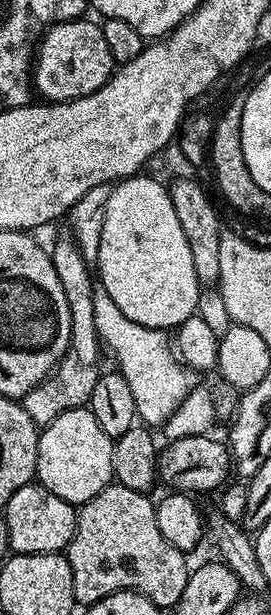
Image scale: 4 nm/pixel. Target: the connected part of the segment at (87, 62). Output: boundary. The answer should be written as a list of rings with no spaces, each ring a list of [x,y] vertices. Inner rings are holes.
[[[88,17],[72,19],[69,23],[54,23],[45,30],[34,59],[34,91],[41,100],[49,103],[68,103],[94,93],[103,83],[112,78],[114,64],[110,47],[106,45],[104,28],[99,22],[91,23]]]

